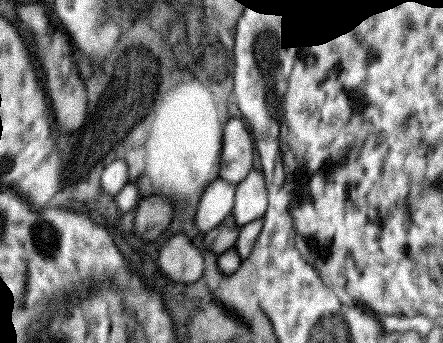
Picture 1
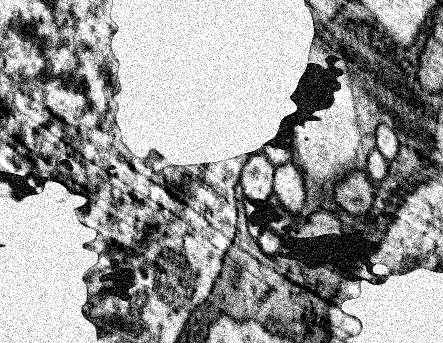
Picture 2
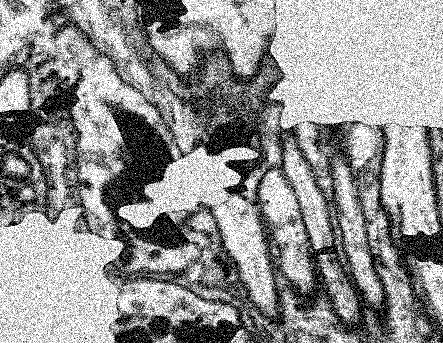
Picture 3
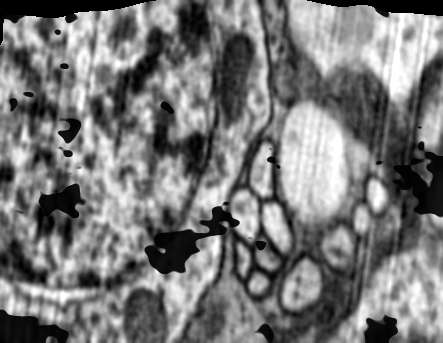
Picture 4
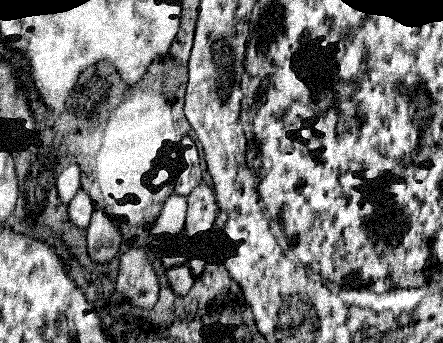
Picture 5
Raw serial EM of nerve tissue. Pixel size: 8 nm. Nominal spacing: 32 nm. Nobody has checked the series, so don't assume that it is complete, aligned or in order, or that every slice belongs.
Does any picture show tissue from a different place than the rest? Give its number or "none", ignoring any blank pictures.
3

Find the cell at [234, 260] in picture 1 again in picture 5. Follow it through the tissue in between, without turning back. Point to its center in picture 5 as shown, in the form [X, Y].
[179, 280]

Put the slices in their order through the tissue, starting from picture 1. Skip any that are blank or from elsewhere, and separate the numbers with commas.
1, 2, 4, 5

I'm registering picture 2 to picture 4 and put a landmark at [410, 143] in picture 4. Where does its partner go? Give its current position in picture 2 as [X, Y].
[416, 88]

